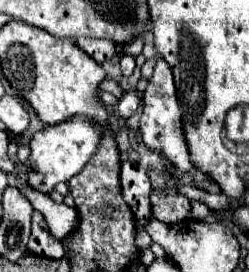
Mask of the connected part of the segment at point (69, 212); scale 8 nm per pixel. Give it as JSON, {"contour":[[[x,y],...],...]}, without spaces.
{"contour":[[[21,181],[17,187],[31,201],[31,205],[43,213],[53,237],[63,239],[69,235],[69,231],[73,231],[73,227],[77,227],[77,211],[73,207],[67,207],[65,203],[55,203],[49,195],[27,189]]]}

